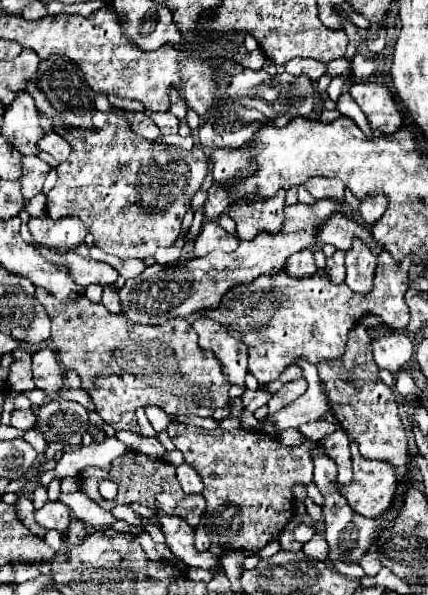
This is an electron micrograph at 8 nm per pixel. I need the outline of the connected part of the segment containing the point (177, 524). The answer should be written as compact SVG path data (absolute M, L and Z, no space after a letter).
M155 512L159 528L165 534L165 542L173 556L177 556L187 566L195 568L217 568L219 560L211 552L199 552L193 544L193 528L179 516L169 516L163 512Z

